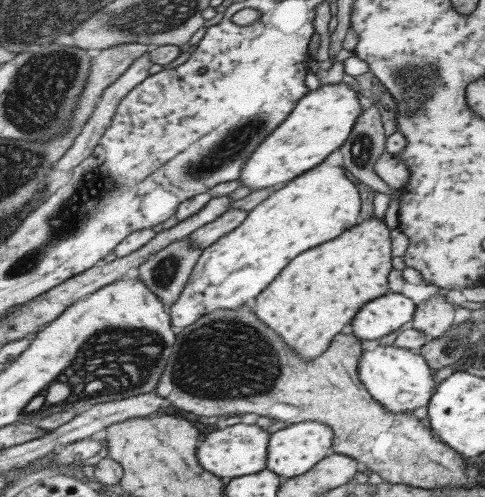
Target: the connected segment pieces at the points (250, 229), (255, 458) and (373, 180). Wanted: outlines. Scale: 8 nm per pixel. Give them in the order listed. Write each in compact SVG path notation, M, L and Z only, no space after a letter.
M325 162L279 186L279 190L251 210L241 227L203 251L182 296L170 307L172 324L184 329L206 313L219 309L235 311L252 303L297 254L338 238L341 232L355 226L359 200L357 188L347 179L343 168Z
M235 424L229 427L221 426L217 431L208 434L199 448L199 462L208 472L228 481L241 476L257 474L267 469L269 460L269 432L257 424Z
M372 104L361 110L349 138L339 148L341 164L347 172L377 192L389 190L374 170L375 161L384 151L385 141L378 107Z

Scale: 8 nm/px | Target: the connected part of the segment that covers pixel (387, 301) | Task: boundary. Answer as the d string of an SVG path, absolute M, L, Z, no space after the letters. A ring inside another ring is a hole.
M388 291L363 304L351 322L351 334L359 340L379 340L385 334L409 325L414 314L411 299Z

